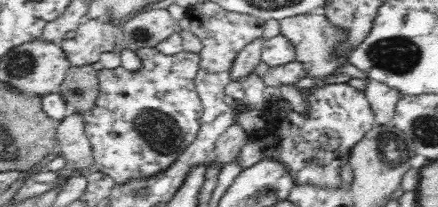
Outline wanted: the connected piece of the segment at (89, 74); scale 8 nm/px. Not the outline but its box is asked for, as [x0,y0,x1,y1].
[58,65,99,113]

